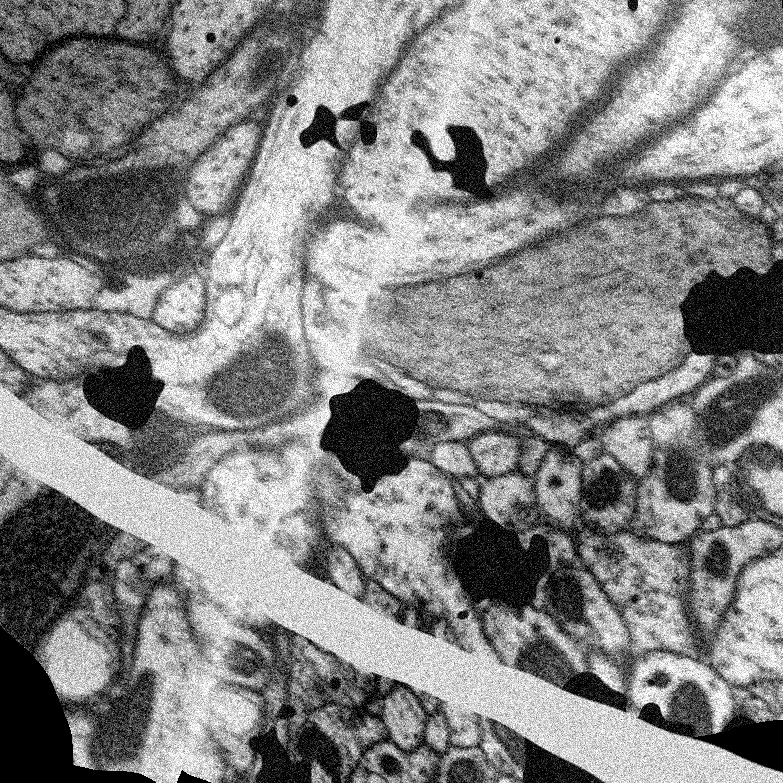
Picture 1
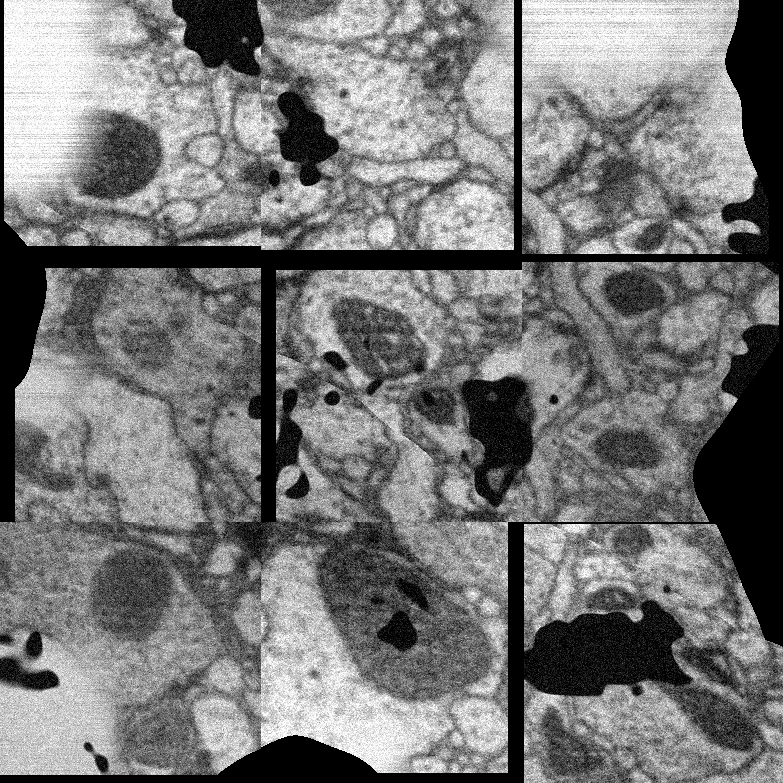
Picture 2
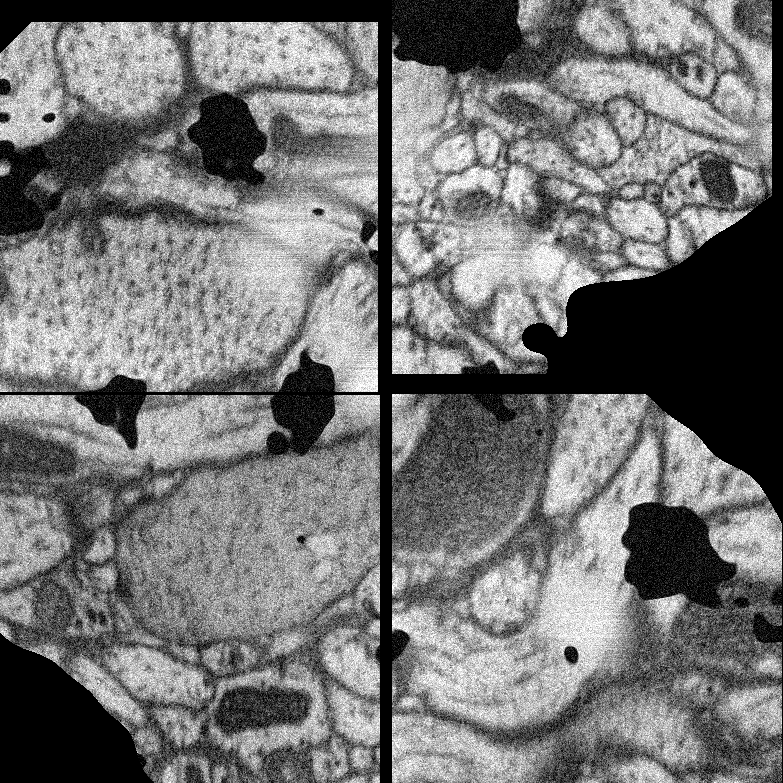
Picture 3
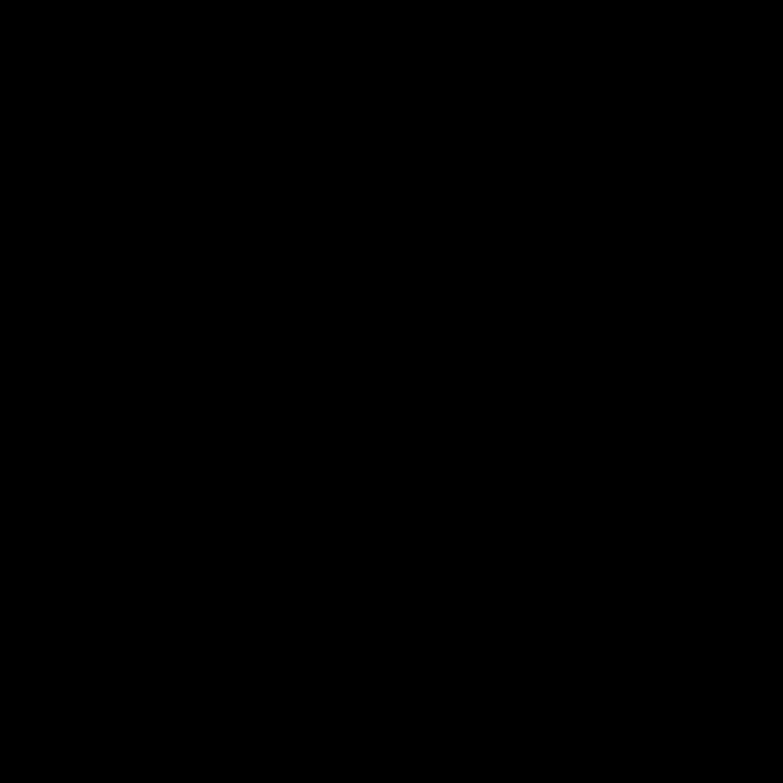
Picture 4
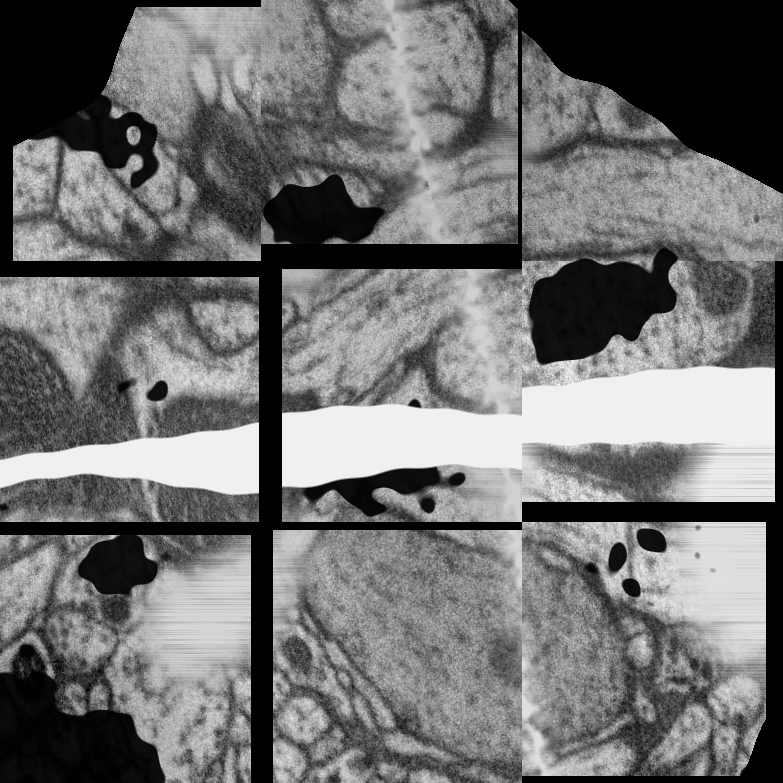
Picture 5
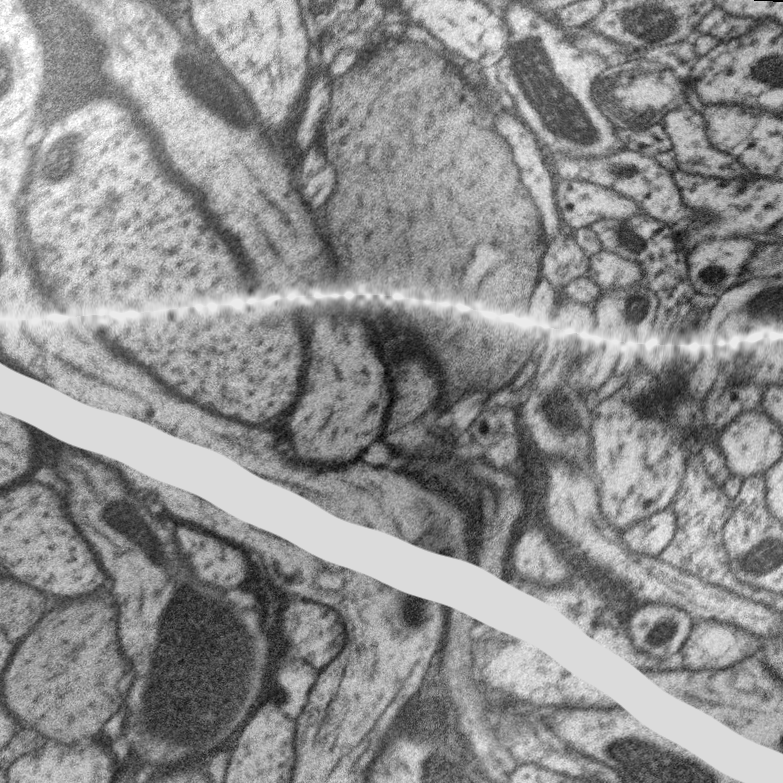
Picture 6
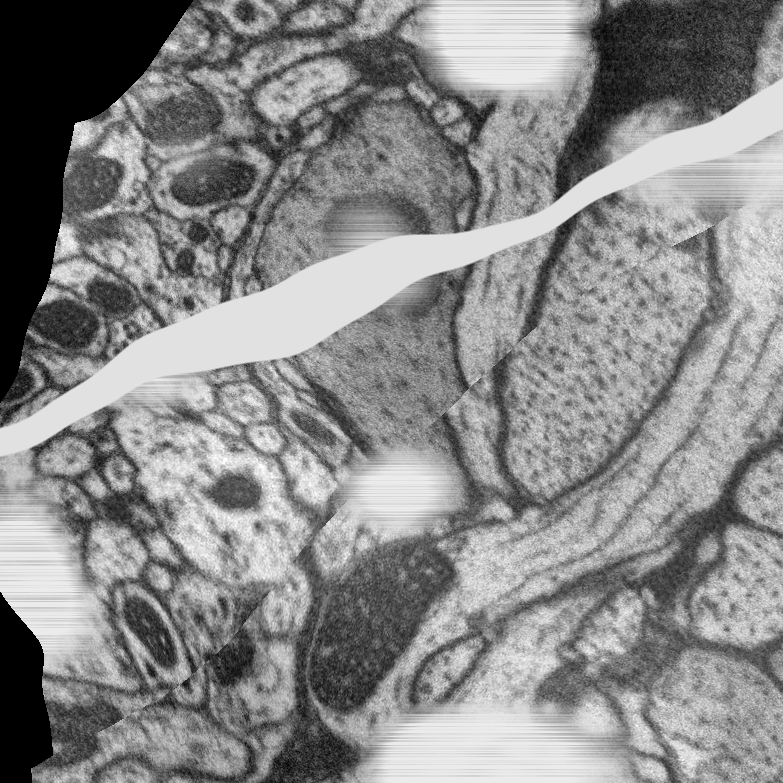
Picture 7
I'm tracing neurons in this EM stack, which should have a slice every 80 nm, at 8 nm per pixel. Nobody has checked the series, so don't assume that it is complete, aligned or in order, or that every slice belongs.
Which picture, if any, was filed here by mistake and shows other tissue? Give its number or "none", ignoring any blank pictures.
2

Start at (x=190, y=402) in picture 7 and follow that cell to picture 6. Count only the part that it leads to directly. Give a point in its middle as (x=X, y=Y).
(x=624, y=319)

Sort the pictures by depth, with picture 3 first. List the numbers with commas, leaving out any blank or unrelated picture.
3, 6, 1, 5, 7

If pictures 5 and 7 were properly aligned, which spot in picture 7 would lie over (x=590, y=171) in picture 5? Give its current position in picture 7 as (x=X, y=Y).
(x=753, y=415)

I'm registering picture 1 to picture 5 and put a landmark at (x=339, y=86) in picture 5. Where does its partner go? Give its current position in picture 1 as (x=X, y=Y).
(x=176, y=69)

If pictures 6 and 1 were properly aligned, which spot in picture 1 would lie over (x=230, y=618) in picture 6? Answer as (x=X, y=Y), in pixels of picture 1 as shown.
(x=174, y=221)

